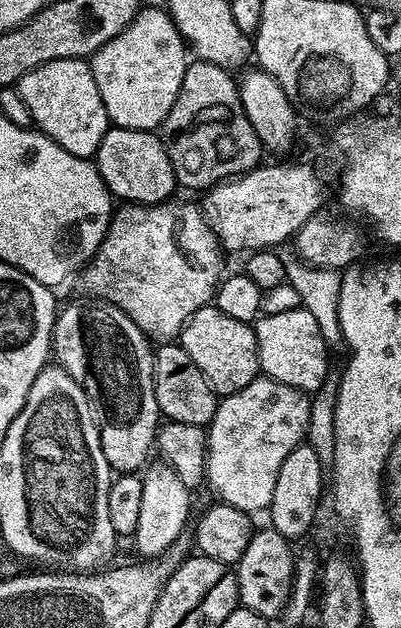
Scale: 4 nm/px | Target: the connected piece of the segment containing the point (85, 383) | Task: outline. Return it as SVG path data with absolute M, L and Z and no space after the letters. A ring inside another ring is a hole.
M106 299L98 300L99 301L71 301L64 309L62 306L62 308L58 310L55 319L55 332L51 334L51 348L53 350L54 360L57 362L59 368L64 369L64 371L85 391L87 402L91 408L91 414L95 417L95 425L99 429L101 451L105 451L105 459L110 463L112 470L123 473L133 473L142 470L144 466L148 464L147 456L153 453L155 435L158 433L161 424L161 414L157 407L157 395L155 394L155 355L153 345L147 334L139 330L137 323L133 323L133 319L129 319L129 315L125 315L116 305L112 305L111 302Z

